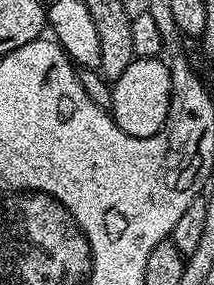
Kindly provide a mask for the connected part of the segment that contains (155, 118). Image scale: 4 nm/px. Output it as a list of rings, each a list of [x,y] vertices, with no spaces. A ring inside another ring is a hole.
[[[133,58],[130,65],[126,65],[126,73],[122,73],[122,77],[118,77],[111,84],[112,89],[112,105],[110,114],[116,121],[116,126],[123,134],[134,137],[135,139],[145,139],[154,133],[158,133],[164,127],[164,123],[168,120],[168,110],[172,107],[172,88],[174,80],[169,64],[164,63],[163,58],[142,59]]]

